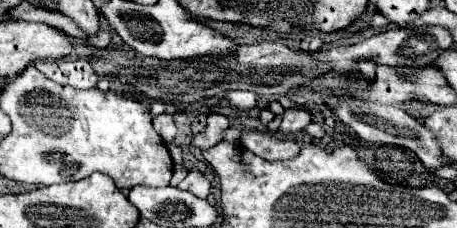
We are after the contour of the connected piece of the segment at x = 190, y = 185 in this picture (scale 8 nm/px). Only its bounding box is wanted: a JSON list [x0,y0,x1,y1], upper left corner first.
[179,170,211,198]

